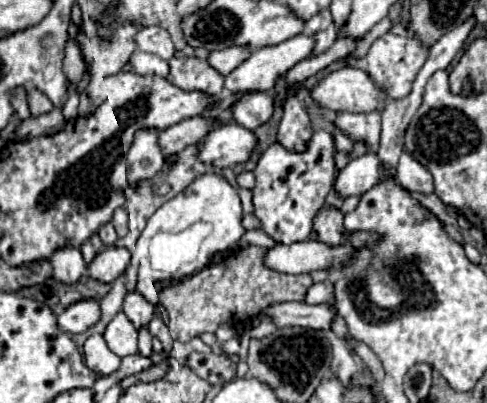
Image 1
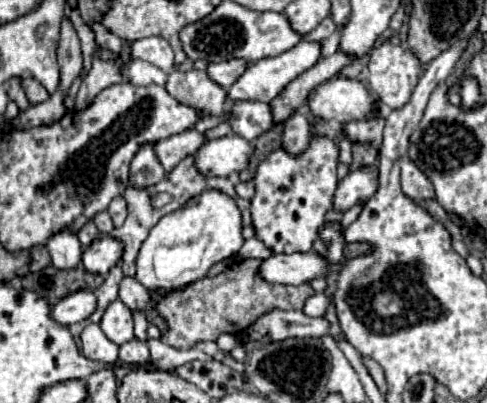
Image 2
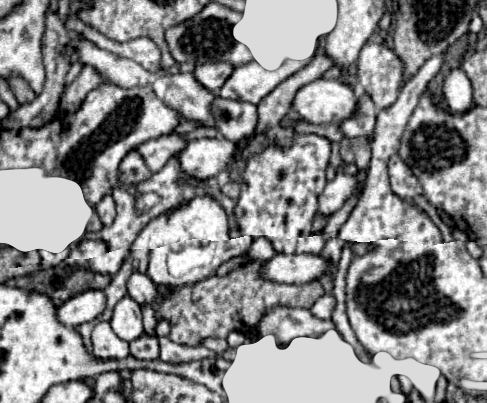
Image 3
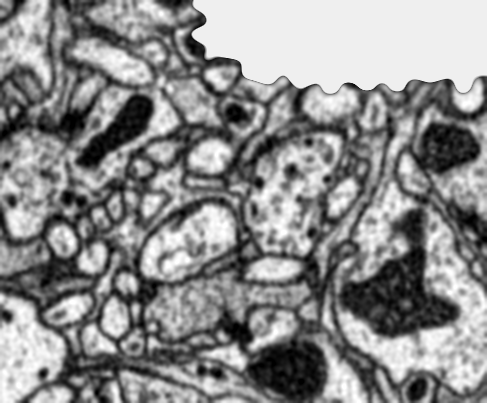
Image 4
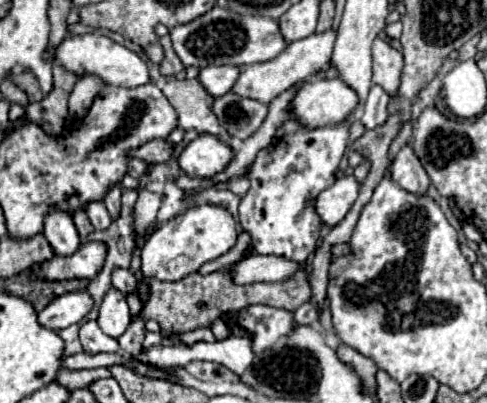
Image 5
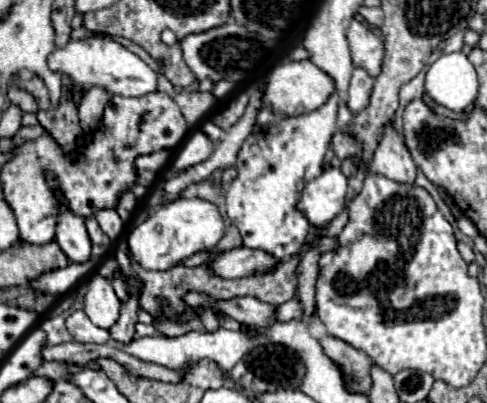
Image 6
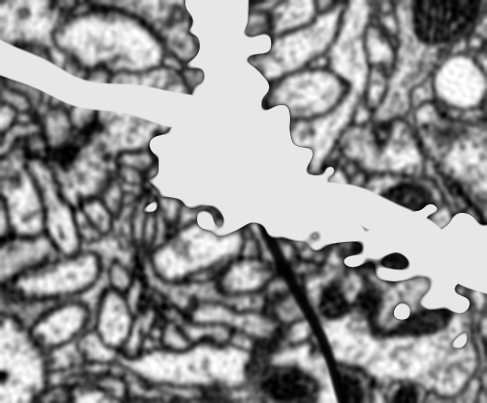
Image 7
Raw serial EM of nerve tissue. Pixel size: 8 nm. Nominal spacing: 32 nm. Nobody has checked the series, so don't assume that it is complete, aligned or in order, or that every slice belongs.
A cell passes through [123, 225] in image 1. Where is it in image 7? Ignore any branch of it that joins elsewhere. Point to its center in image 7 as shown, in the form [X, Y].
[112, 196]

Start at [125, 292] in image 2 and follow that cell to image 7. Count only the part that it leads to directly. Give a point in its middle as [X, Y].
[121, 280]

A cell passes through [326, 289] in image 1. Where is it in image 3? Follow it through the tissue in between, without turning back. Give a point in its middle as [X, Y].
[323, 308]

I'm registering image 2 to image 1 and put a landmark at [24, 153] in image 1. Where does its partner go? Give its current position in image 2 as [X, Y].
[22, 143]

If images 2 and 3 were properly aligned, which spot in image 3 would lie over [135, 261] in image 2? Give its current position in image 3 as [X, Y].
[146, 260]

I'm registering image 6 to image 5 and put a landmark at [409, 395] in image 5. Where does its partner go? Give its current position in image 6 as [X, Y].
[402, 390]

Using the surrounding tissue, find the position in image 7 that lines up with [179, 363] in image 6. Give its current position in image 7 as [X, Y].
[187, 380]

